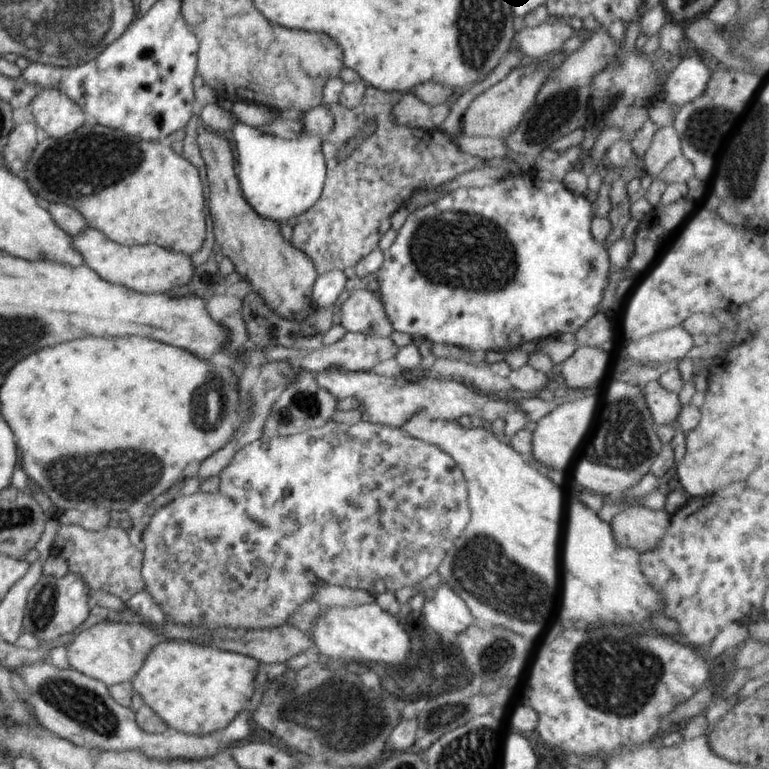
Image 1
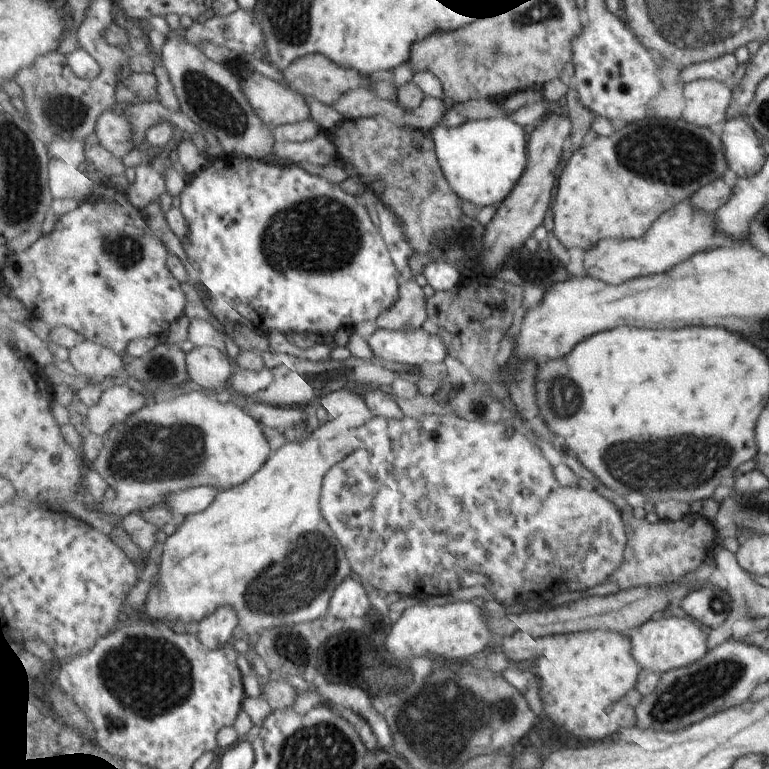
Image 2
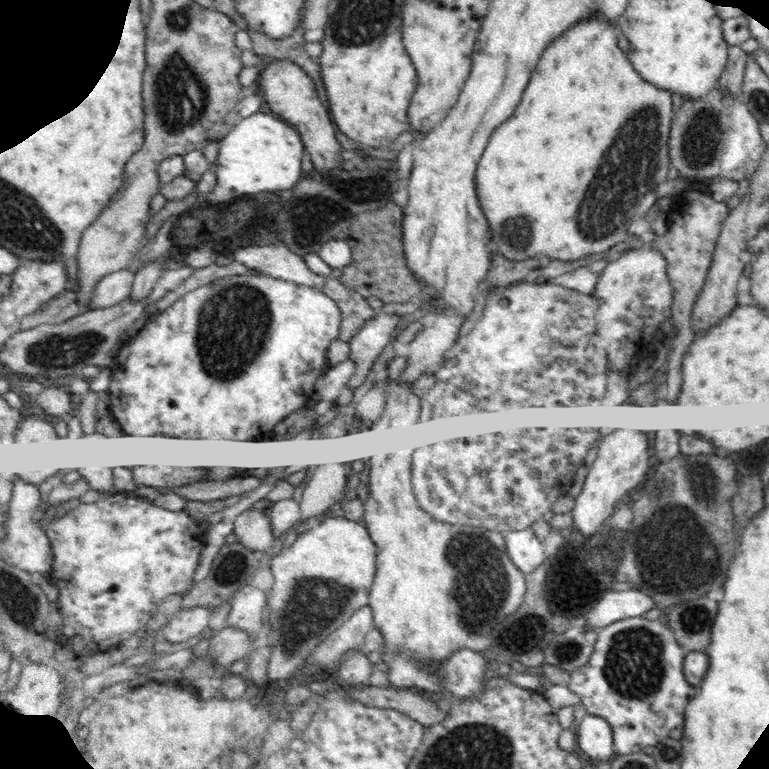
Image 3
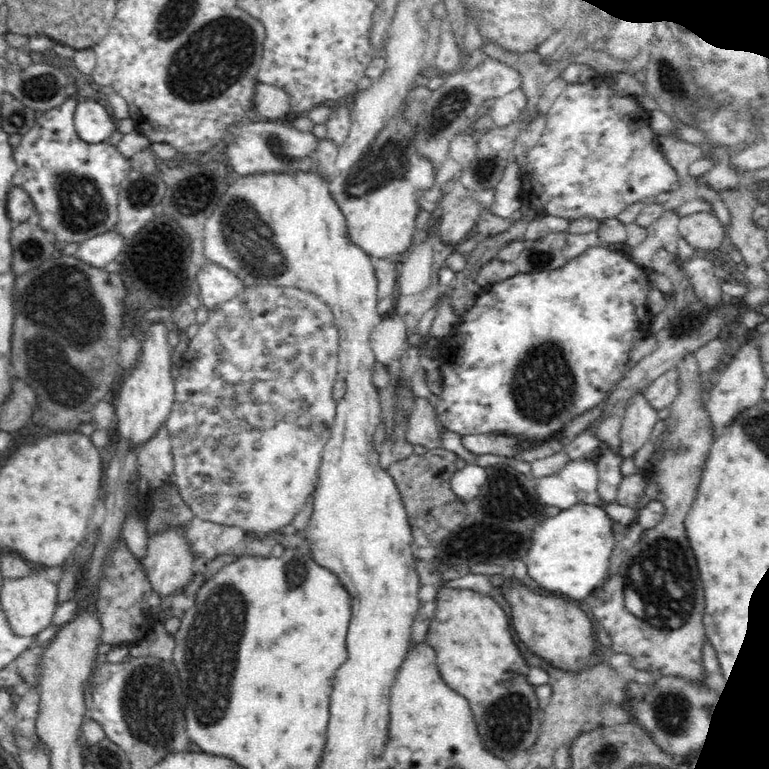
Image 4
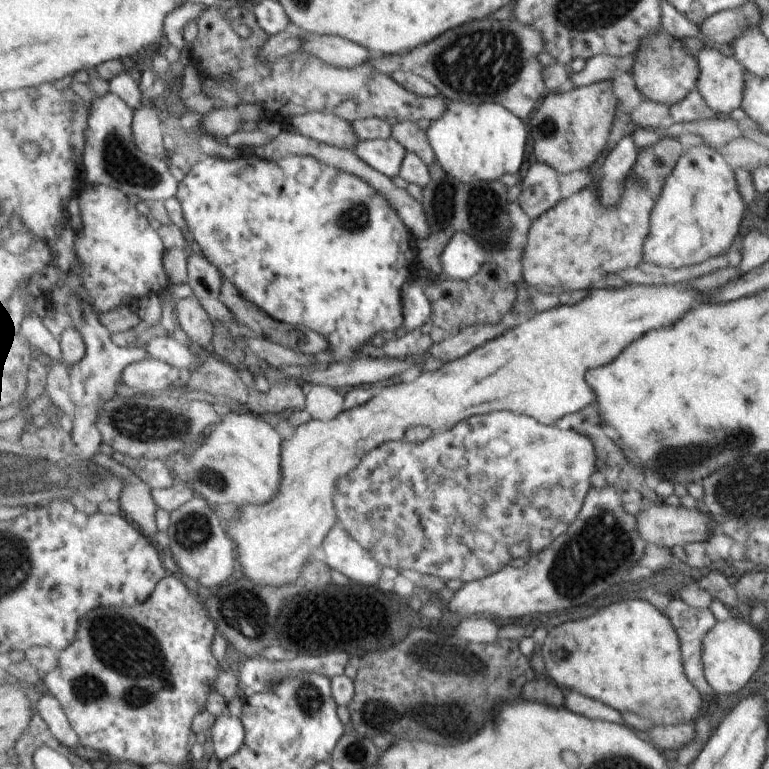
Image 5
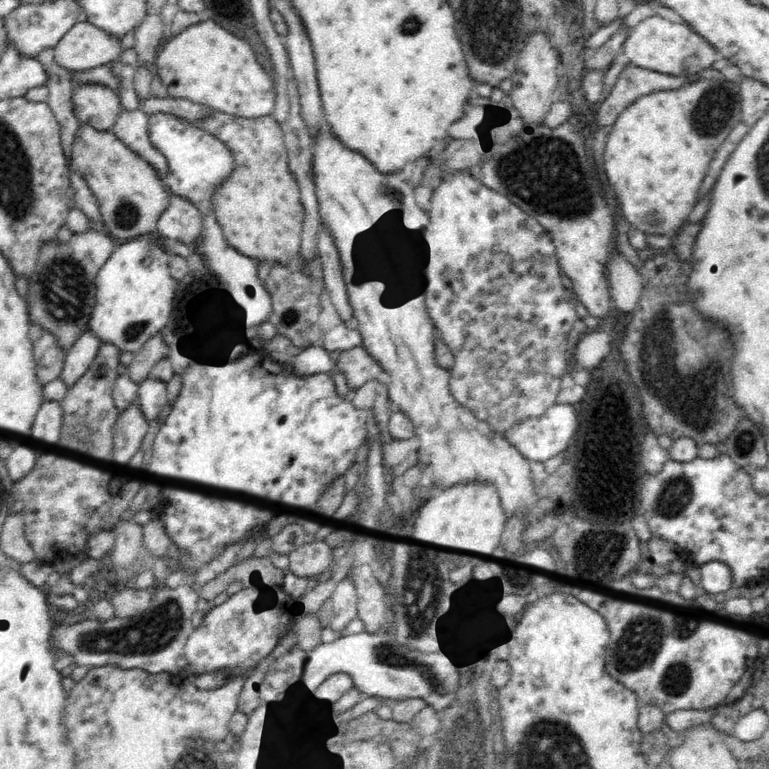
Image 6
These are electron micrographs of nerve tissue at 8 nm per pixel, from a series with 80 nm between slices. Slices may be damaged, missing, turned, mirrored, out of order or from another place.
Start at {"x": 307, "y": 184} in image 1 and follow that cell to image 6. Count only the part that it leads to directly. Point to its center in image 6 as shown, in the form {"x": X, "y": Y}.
{"x": 135, "y": 295}

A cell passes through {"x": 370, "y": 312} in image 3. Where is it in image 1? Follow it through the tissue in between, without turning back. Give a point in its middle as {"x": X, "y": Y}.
{"x": 360, "y": 315}

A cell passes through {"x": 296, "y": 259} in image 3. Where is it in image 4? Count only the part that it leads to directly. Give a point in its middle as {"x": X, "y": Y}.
{"x": 498, "y": 446}

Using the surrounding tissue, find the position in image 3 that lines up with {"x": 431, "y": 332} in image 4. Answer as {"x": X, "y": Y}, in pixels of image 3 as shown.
{"x": 324, "y": 407}

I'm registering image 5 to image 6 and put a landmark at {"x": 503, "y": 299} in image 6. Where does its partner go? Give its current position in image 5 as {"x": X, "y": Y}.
{"x": 479, "y": 501}

